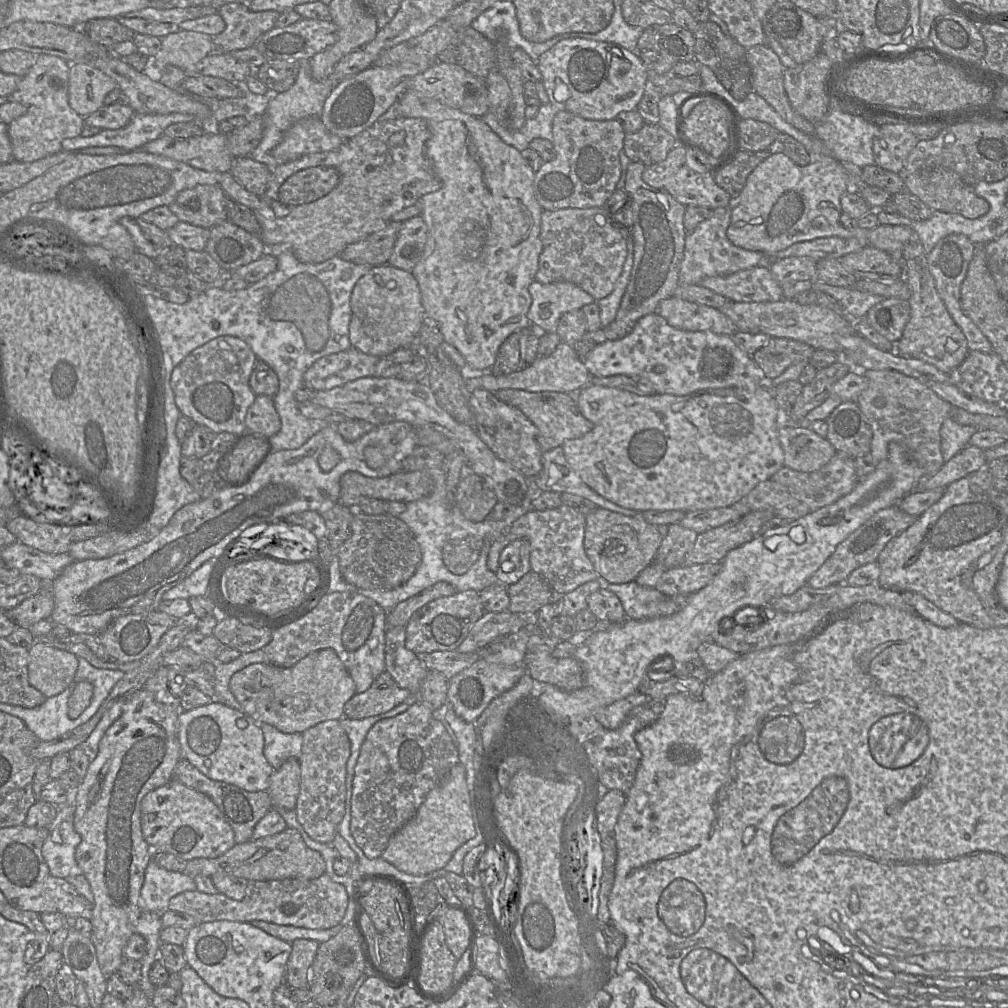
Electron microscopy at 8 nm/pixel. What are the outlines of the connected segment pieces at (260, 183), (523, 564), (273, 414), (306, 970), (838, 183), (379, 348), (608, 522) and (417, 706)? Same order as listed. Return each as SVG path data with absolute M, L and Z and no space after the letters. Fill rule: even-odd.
M250 156L234 158L229 173L249 192L262 196L267 189L271 170Z
M518 538L501 550L495 575L502 585L508 587L517 583L530 570L529 541Z
M265 395L256 396L247 411L245 425L248 432L260 435L267 441L269 437L277 434L281 429L281 421L273 398Z
M300 938L291 943L291 954L286 962L285 983L291 989L307 988L319 942Z
M774 153L754 168L740 195L735 199L731 207L731 221L727 228L727 237L735 246L749 251L761 252L770 261L774 259L776 253L798 242L833 236L864 238L867 240L867 246L885 251L902 266L904 246L914 237L914 231L905 225L883 224L879 224L874 229L844 228L839 222L842 213L840 199L850 188L850 175L842 164L832 157L814 157L814 160L808 165L799 166L785 154ZM820 216L827 219L827 227L812 226L813 220Z
M388 264L372 267L357 281L351 294L351 311L351 346L375 357L386 357L414 342L425 316L421 291L412 273Z
M596 507L585 516L584 550L603 583L624 584L635 581L639 573L655 561L663 536L657 526L647 523L640 514L625 516Z
M416 699L408 709L376 722L368 731L354 769L350 832L369 859L381 857L389 839L416 813L428 792L459 763L458 748L438 715Z

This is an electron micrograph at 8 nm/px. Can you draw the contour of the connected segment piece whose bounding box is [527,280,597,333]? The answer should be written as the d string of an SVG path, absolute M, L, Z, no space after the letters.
M537 280L529 286L531 305L527 314L530 324L535 324L547 333L556 332L561 316L597 302L577 285L561 281L542 284Z

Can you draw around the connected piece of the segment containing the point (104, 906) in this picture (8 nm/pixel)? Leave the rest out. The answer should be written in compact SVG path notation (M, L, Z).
M145 688L133 692L125 700L121 716L101 739L98 754L90 762L85 777L72 792L75 806L74 828L81 836L75 858L93 894L93 903L88 910L88 918L92 924L90 937L106 980L118 972L124 959L123 949L130 936L136 932L136 925L142 913L139 895L153 849L143 836L141 803L146 794L173 779L176 765L183 757L178 739L180 712L180 709L158 702L153 693Z

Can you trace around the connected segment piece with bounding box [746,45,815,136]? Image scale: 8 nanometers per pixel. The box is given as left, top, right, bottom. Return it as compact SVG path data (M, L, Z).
M767 45L747 49L747 62L751 70L752 89L760 95L787 123L807 135L815 135L814 123L796 112L784 88L786 69L776 53Z

